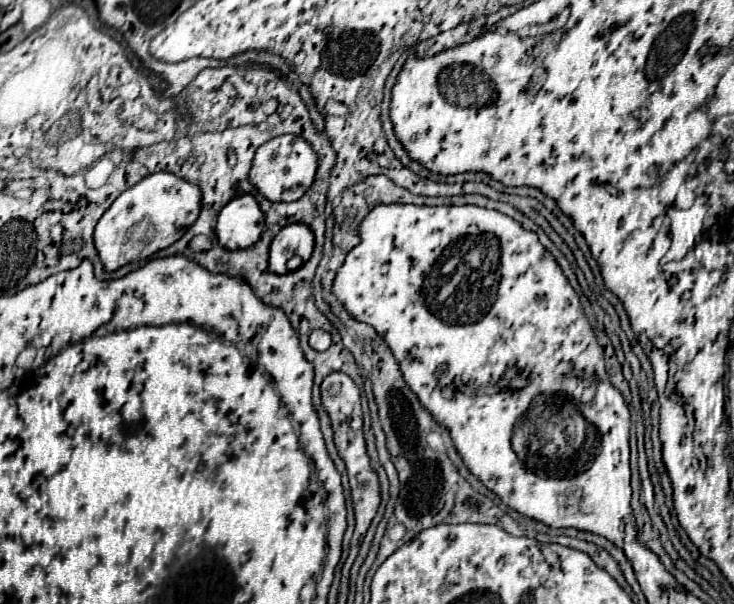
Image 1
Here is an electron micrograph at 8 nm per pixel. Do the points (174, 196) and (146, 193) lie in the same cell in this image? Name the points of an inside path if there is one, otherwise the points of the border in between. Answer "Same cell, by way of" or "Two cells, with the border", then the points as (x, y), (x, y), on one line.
Same cell, by way of (160, 200)

